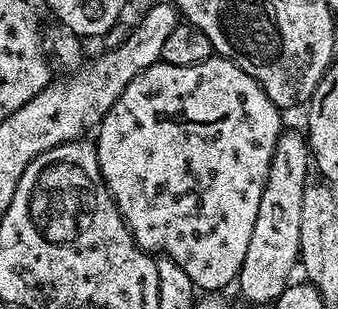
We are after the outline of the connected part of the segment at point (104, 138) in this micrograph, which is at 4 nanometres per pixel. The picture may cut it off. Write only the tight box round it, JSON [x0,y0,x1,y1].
[95,55,283,291]

